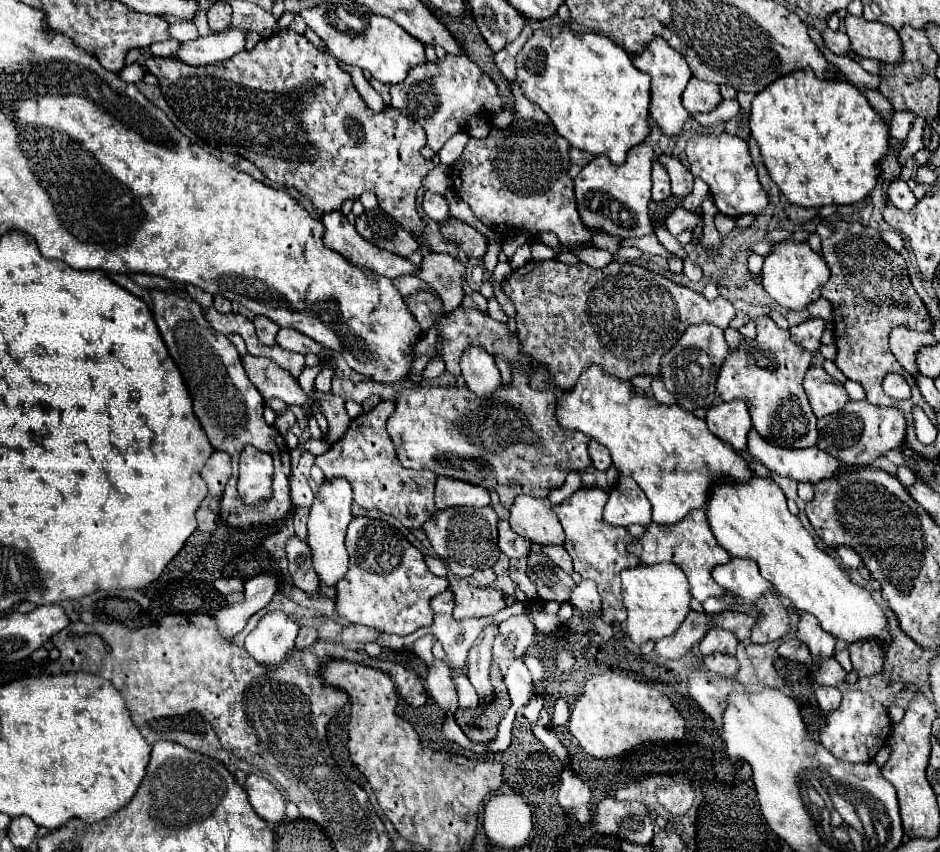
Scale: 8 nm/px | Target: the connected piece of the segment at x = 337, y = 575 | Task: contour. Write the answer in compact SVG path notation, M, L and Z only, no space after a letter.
M333 479L333 481L325 481L319 489L319 493L315 495L315 501L311 505L311 513L309 513L309 521L307 521L307 529L309 529L309 537L307 543L311 547L313 553L313 567L321 579L323 585L333 587L347 571L349 571L349 555L345 549L345 533L347 533L347 525L351 523L351 485L345 479Z

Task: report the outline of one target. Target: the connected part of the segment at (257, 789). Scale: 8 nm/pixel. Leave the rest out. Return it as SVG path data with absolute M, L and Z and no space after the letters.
M255 773L247 775L245 791L253 809L265 819L269 825L279 825L285 819L285 799L281 797L279 789L269 783L265 777Z

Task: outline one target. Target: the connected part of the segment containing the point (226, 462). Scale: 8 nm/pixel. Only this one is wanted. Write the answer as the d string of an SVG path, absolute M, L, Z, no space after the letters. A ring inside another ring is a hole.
M213 451L213 455L207 459L205 467L201 469L201 477L207 483L209 495L217 497L223 493L227 479L231 477L231 459L227 453Z

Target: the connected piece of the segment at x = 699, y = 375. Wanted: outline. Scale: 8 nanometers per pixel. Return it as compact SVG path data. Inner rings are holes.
M699 323L687 327L687 331L681 335L681 339L663 355L661 361L661 373L659 379L665 383L665 389L671 391L677 397L679 407L687 411L695 411L697 407L709 409L713 399L715 399L715 383L719 375L719 367L727 355L729 347L723 339L723 329L709 325L709 323Z

